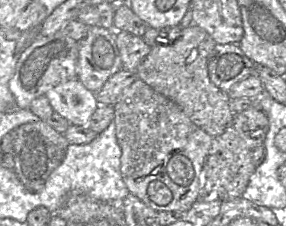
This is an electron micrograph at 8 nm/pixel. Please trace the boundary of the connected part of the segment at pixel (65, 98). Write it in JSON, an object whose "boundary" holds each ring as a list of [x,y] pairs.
{"boundary":[[[78,79],[55,86],[45,96],[54,112],[65,118],[70,125],[86,126],[99,106],[95,93]]]}

